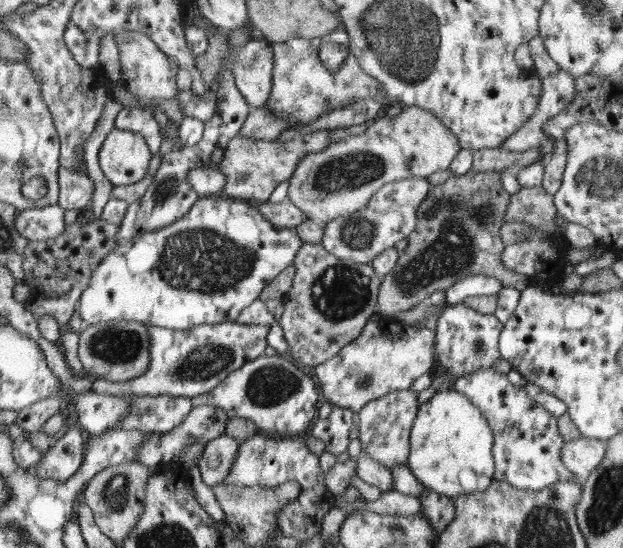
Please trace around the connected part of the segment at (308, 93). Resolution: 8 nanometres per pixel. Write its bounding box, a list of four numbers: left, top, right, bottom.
[264,29,379,129]

